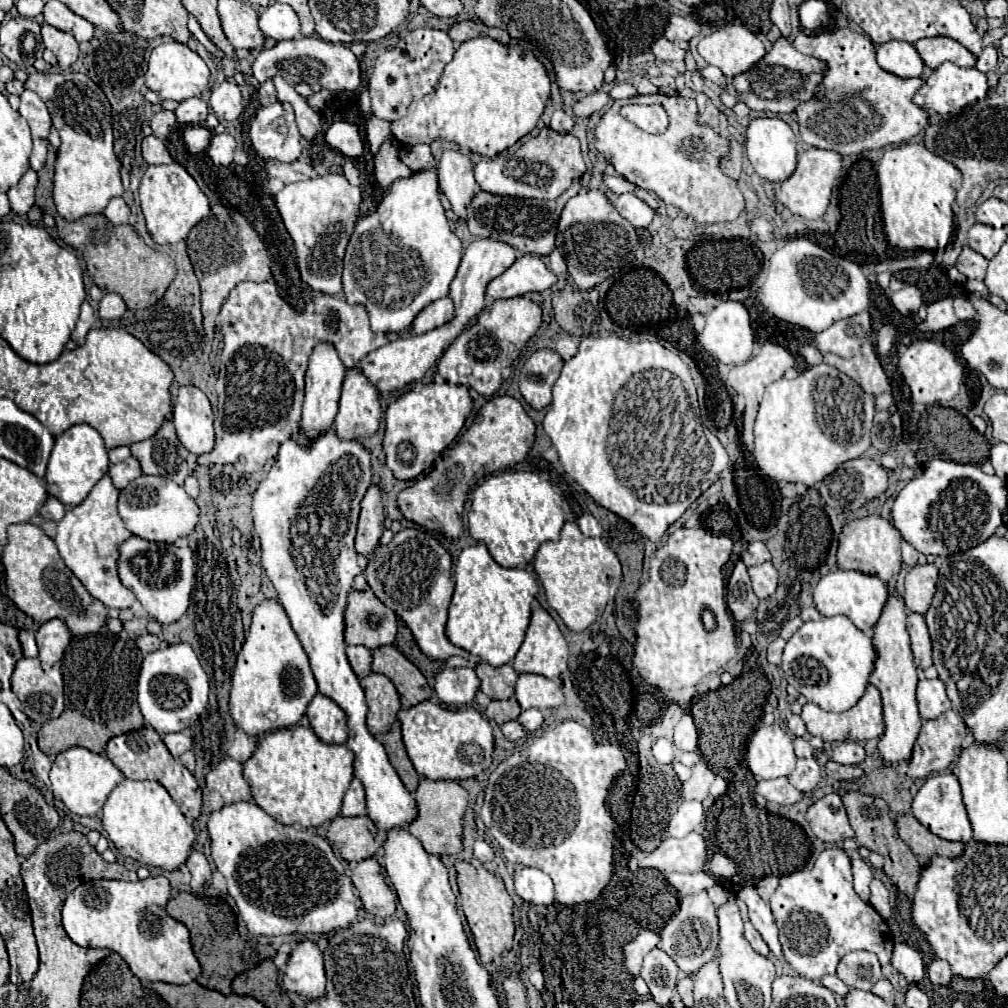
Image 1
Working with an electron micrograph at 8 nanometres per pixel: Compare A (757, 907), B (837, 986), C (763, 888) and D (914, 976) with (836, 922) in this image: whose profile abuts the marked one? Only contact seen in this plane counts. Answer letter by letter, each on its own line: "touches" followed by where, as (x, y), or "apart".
A: touches (777, 929)
B: touches (826, 974)
C: touches (774, 891)
D: touches (891, 952)

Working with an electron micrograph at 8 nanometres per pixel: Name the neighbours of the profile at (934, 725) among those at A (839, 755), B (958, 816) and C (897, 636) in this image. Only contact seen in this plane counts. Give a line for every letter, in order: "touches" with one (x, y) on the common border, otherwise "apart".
A: apart
B: touches (937, 772)
C: touches (914, 742)

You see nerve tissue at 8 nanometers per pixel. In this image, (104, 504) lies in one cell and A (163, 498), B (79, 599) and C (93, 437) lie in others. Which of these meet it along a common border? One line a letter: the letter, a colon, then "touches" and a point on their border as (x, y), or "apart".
A: touches (120, 515)
B: touches (76, 576)
C: touches (87, 494)

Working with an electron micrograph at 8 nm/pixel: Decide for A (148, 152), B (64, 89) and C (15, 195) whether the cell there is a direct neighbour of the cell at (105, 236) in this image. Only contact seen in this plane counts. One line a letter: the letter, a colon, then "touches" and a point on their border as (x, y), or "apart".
A: apart
B: touches (52, 189)
C: touches (36, 187)

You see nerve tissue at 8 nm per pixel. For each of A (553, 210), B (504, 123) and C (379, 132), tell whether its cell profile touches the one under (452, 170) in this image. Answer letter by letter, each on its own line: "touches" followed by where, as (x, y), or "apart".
A: touches (469, 203)
B: touches (463, 150)
C: apart

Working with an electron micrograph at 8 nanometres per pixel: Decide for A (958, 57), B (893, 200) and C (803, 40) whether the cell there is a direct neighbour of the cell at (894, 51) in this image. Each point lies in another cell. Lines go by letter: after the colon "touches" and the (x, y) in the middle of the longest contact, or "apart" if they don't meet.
A: touches (919, 54)
B: apart
C: touches (892, 72)

